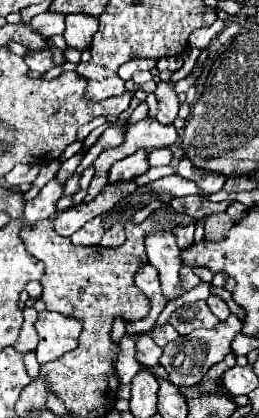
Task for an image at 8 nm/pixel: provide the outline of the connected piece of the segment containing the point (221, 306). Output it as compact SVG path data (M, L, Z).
M210 295L210 297L206 299L206 303L210 305L210 311L214 311L214 315L218 315L220 321L226 321L226 319L228 319L230 309L228 309L228 305L226 305L218 295Z

